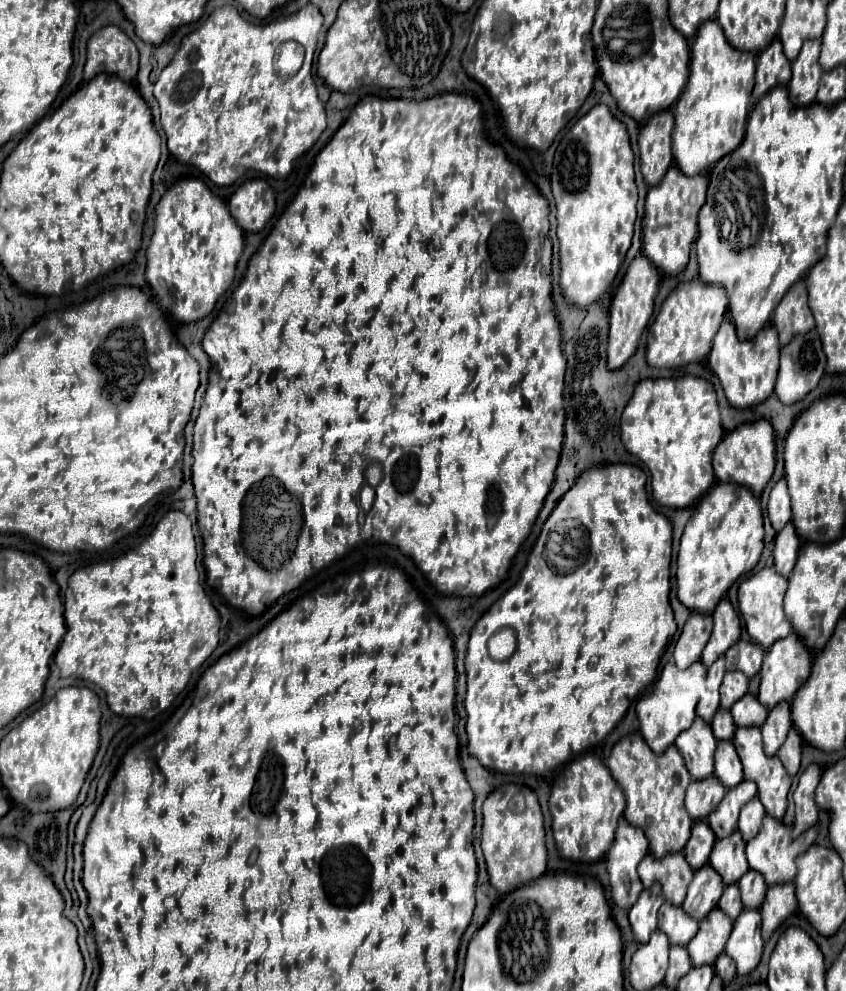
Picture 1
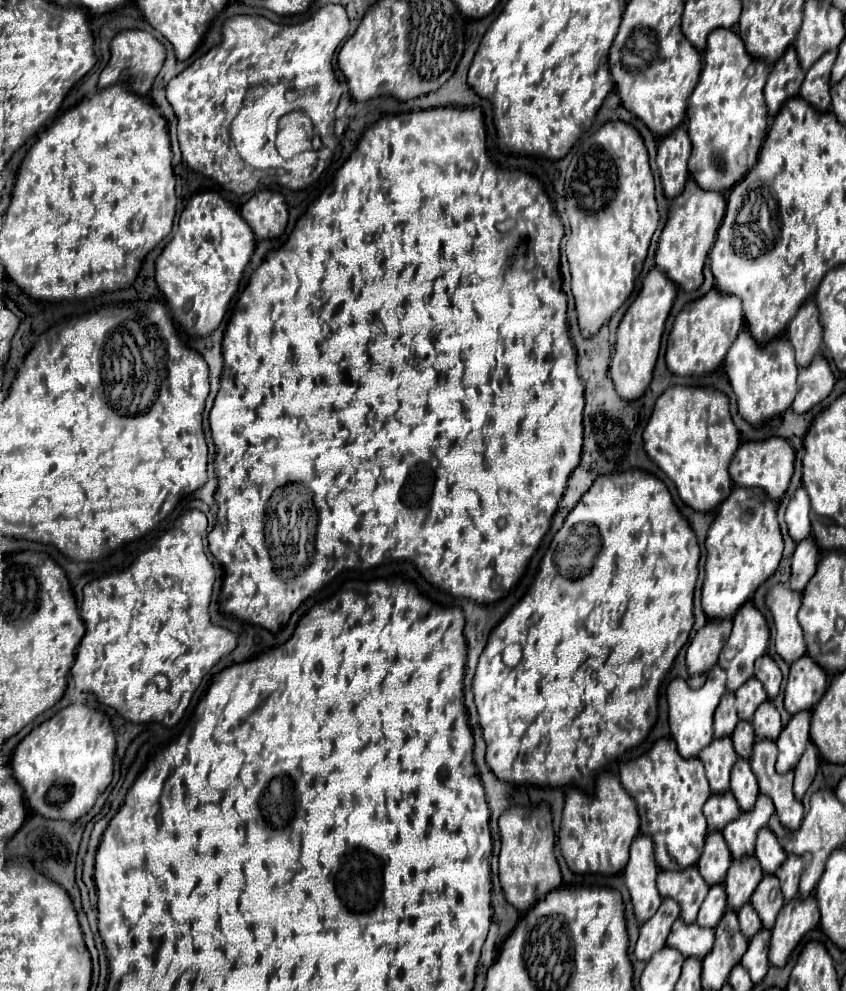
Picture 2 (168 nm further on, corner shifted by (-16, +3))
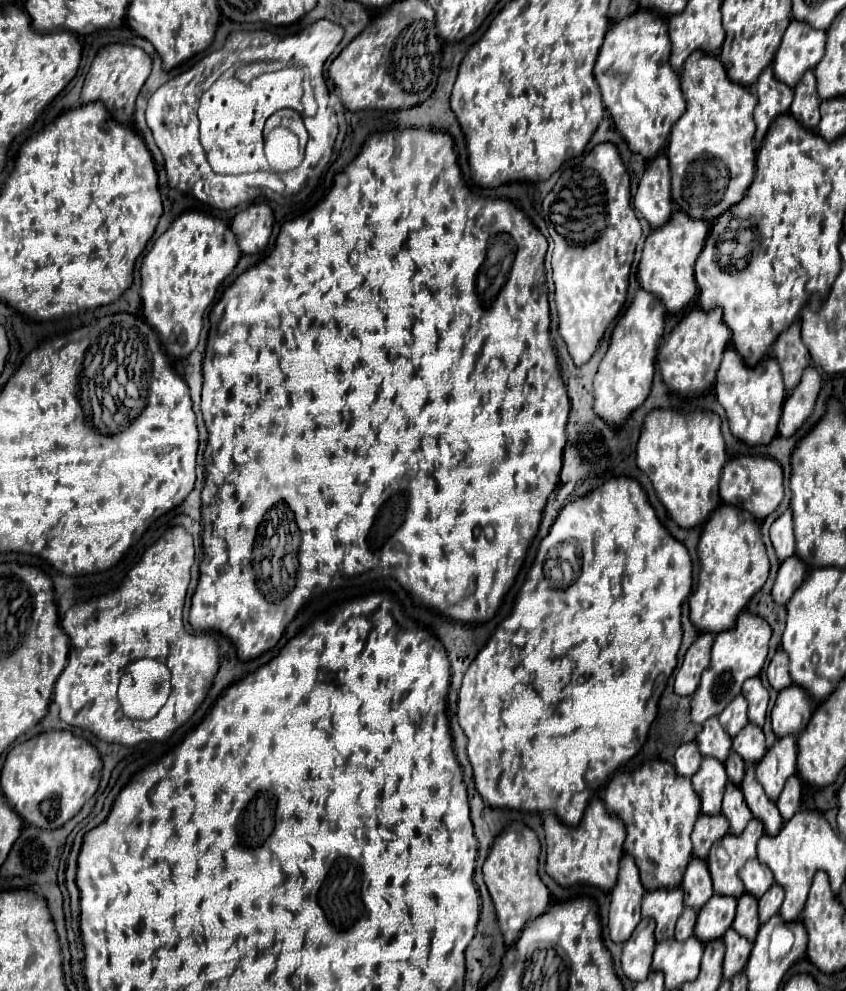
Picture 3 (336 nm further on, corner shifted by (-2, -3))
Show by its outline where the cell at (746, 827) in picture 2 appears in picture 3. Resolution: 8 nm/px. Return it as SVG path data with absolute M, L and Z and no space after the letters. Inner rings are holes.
M752 818L742 834L726 834L726 838L714 842L714 850L710 850L708 866L714 880L714 892L742 896L744 886L738 878L738 872L746 864L746 860L756 858L758 838L764 834L762 822Z

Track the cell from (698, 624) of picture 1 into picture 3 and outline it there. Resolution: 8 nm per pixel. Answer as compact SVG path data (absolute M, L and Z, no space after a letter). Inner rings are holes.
M700 634L694 644L686 650L684 660L676 672L676 680L674 680L674 690L676 694L684 696L684 694L694 694L700 682L700 674L704 672L704 668L710 662L710 648L714 644L714 634Z

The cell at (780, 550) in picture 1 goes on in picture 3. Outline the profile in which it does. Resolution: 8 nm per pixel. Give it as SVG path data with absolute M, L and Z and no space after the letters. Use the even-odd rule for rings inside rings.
M790 556L780 564L774 588L772 588L772 598L776 604L788 604L792 598L794 590L802 584L806 574L806 564L798 556Z

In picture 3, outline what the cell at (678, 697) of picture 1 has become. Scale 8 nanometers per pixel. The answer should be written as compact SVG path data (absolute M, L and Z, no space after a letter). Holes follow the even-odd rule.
M696 742L682 744L674 754L674 768L678 770L680 776L688 776L690 778L700 768L700 762L702 762L702 756L698 752Z

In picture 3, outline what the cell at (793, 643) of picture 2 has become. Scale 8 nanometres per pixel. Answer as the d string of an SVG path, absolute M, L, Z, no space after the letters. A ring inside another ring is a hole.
M778 648L774 652L774 656L772 656L766 672L768 672L768 682L776 690L782 690L782 688L786 688L786 686L792 684L792 678L788 674L788 654L782 648Z

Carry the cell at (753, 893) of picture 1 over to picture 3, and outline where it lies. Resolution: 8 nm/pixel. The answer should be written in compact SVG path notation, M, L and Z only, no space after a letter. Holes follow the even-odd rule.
M742 894L738 898L738 910L736 910L736 918L732 928L746 936L750 942L754 942L758 928L760 928L760 920L758 920L758 898L754 898L752 894Z

